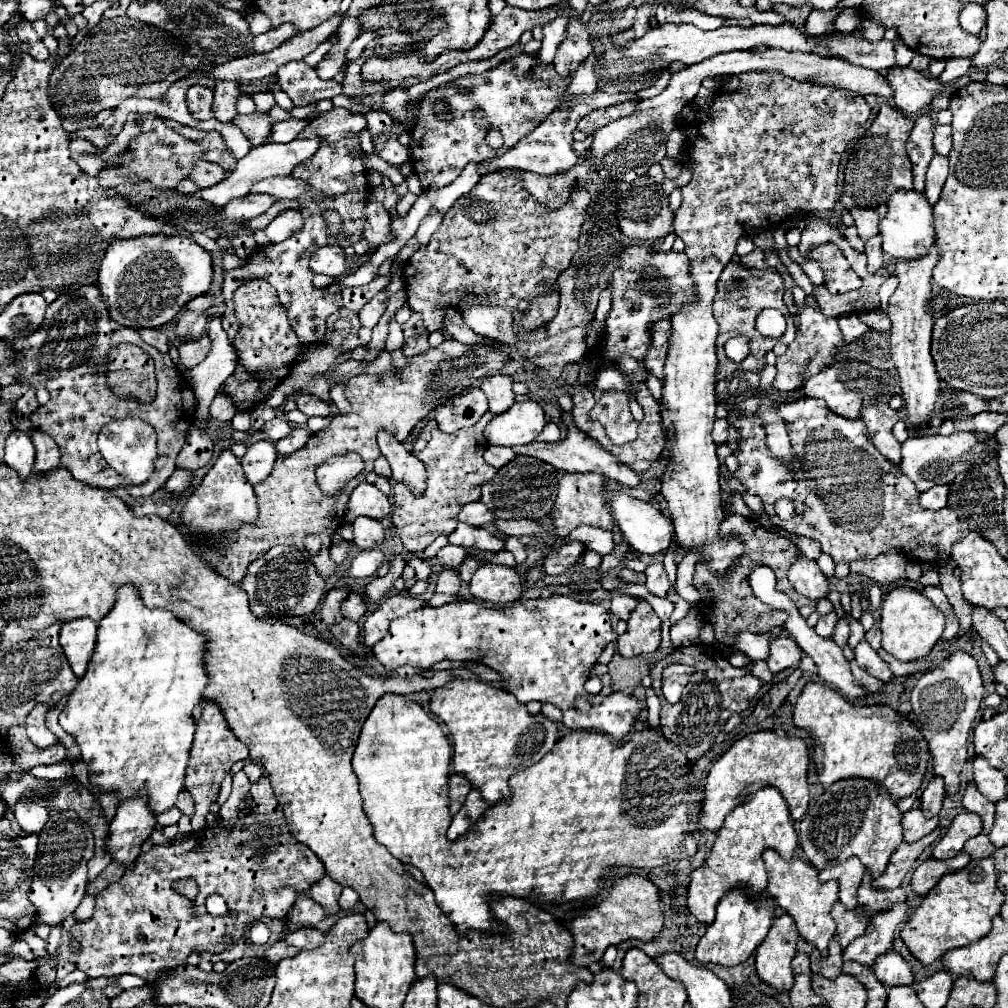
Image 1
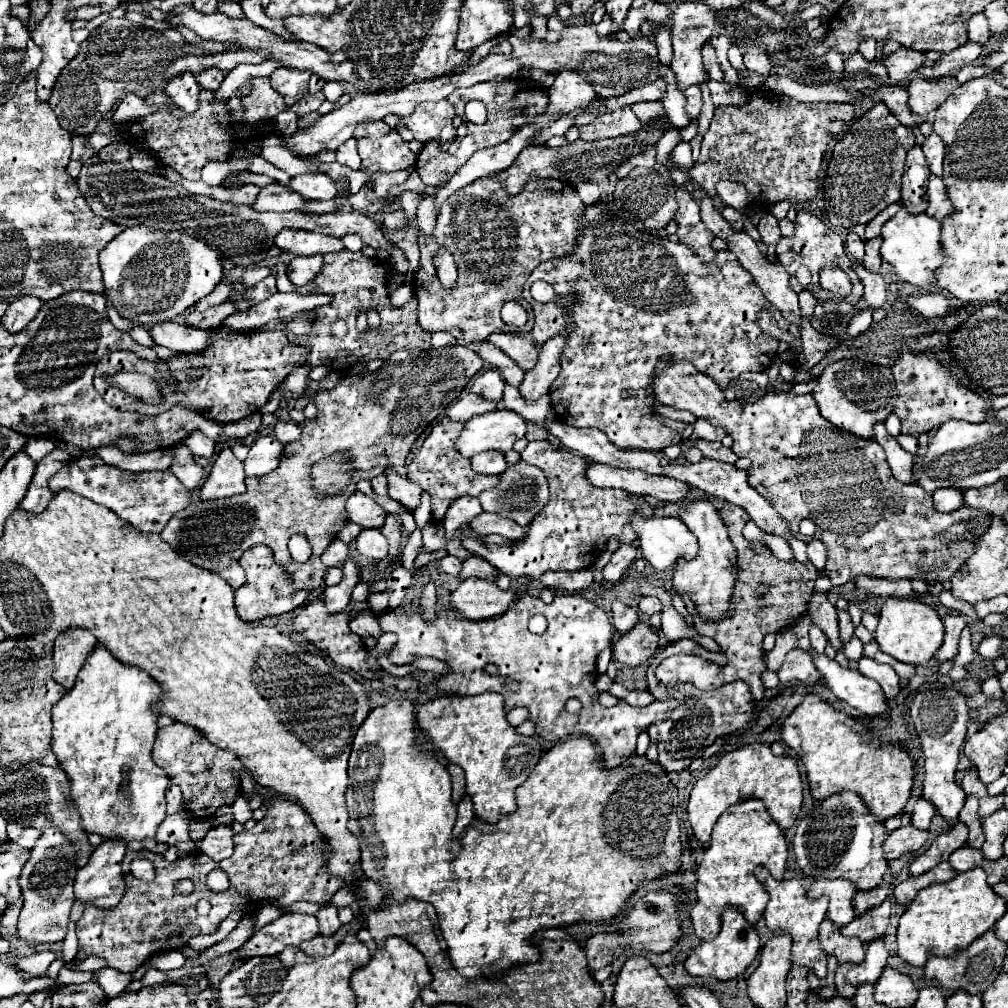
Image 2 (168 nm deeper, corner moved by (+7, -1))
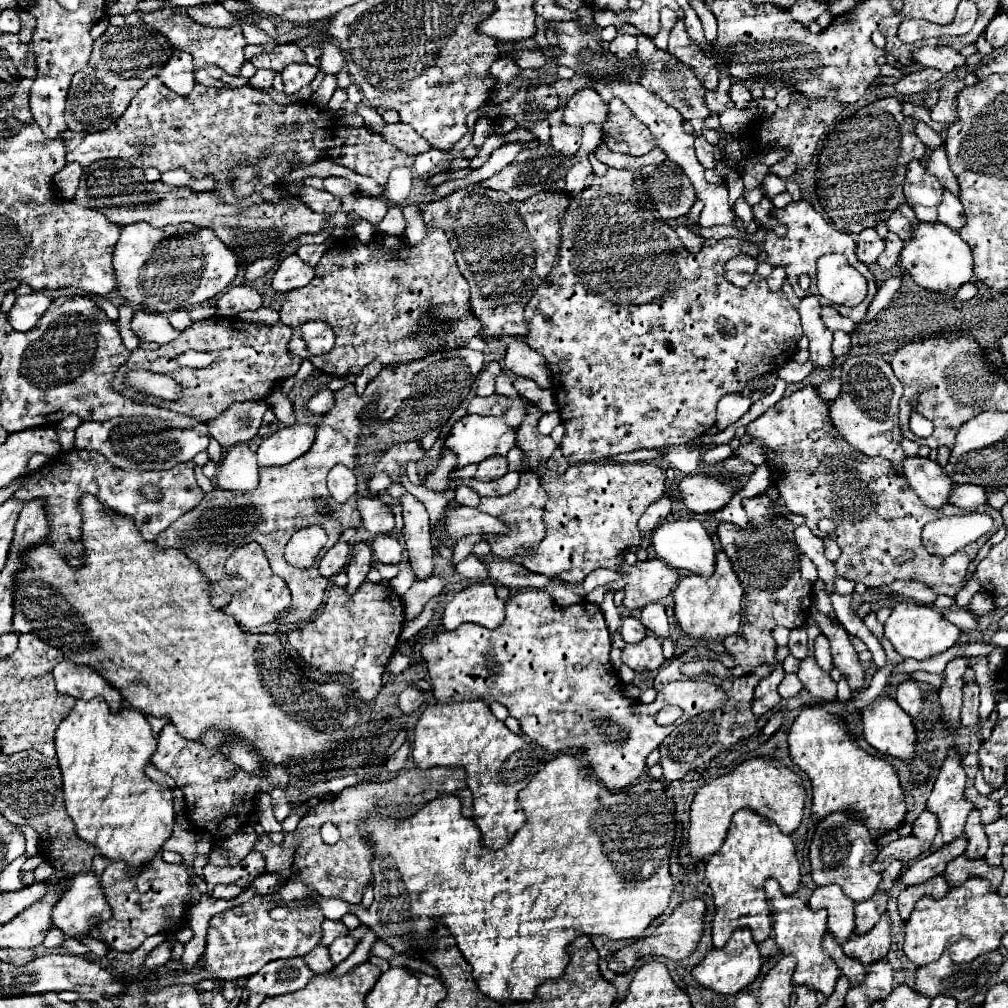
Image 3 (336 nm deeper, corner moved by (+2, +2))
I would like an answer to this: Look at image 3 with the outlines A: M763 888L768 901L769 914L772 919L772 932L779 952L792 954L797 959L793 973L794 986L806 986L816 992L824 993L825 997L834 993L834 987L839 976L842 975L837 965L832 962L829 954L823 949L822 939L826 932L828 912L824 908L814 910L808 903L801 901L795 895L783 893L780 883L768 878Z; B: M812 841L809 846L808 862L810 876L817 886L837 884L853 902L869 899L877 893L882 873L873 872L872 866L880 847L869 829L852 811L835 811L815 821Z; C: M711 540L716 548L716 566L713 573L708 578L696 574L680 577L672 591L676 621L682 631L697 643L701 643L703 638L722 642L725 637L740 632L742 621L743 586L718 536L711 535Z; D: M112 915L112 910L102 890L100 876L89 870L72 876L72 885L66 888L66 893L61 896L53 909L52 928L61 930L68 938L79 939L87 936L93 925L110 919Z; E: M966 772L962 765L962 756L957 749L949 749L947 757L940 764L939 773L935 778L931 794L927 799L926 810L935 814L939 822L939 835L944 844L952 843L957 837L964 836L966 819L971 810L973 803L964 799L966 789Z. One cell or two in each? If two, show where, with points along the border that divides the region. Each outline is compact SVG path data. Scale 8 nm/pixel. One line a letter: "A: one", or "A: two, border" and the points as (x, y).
A: one
B: one
C: one
D: one
E: one

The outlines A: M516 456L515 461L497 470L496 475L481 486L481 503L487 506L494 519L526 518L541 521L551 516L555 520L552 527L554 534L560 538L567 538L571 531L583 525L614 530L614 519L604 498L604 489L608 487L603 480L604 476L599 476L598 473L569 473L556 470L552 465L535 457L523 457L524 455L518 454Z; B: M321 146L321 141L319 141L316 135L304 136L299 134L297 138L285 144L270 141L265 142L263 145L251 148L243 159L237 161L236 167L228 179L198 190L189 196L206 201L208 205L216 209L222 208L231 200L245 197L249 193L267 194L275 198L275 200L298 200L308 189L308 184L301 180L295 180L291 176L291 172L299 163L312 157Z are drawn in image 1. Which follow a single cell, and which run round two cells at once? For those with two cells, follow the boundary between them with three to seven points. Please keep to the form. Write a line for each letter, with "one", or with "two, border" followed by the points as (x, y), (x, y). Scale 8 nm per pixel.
A: two, border (557, 470), (557, 489), (551, 515)
B: two, border (290, 176), (263, 178), (252, 186), (249, 190), (250, 192)

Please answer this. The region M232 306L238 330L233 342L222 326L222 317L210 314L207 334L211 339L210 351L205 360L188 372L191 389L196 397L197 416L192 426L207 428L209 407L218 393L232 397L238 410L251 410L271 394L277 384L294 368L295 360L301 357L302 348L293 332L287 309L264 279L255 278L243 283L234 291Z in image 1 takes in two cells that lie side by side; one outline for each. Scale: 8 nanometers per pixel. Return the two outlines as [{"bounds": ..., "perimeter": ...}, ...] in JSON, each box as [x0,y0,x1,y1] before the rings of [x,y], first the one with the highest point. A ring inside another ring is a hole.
[{"bounds":[220,278,302,410],"perimeter":[[[255,278],[243,283],[234,291],[232,306],[238,322],[232,347],[237,352],[237,368],[220,388],[220,393],[232,397],[238,410],[251,410],[271,394],[277,384],[294,368],[295,360],[301,357],[302,348],[293,332],[287,309],[264,279]]]},{"bounds":[188,314,237,429],"perimeter":[[[210,314],[208,318],[208,330],[207,334],[211,339],[210,351],[208,351],[205,360],[201,361],[199,365],[195,365],[188,372],[188,378],[190,380],[191,389],[196,397],[196,404],[198,409],[196,410],[197,416],[194,418],[192,426],[199,429],[207,428],[208,418],[210,416],[209,407],[213,398],[220,393],[220,388],[223,383],[227,381],[228,377],[234,373],[235,368],[237,368],[237,352],[235,348],[232,347],[232,342],[229,342],[229,338],[222,326],[222,317],[216,317]]]}]

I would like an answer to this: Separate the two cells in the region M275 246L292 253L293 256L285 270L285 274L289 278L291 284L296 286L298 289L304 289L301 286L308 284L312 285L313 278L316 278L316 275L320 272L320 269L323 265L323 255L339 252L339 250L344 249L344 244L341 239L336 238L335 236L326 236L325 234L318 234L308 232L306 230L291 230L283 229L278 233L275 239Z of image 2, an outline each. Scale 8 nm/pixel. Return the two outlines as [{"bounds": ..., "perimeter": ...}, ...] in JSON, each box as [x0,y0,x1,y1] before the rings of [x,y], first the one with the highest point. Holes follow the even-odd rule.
[{"bounds":[275,229,344,257],"perimeter":[[[283,229],[278,233],[275,246],[300,257],[324,255],[344,249],[342,240],[335,236],[291,229]]]},{"bounds":[285,255,323,289],"perimeter":[[[293,255],[289,264],[286,265],[285,274],[291,284],[298,289],[304,289],[301,286],[312,285],[313,278],[320,272],[323,265],[323,255],[312,255],[311,257],[300,257]]]}]

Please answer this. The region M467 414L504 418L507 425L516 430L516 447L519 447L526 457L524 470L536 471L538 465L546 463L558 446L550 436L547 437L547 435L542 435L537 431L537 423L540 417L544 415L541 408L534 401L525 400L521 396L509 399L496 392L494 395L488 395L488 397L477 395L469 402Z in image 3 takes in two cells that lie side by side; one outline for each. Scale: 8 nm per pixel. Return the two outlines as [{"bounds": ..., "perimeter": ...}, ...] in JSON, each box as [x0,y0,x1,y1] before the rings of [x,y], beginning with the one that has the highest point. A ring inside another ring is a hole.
[{"bounds":[467,392,526,430],"perimeter":[[[495,392],[494,395],[488,395],[488,397],[480,395],[473,397],[467,407],[467,414],[499,416],[506,420],[509,427],[516,430],[526,413],[525,406],[526,400],[521,396],[509,399]]]},{"bounds":[516,400,558,471],"perimeter":[[[526,400],[525,410],[522,423],[516,429],[516,447],[519,447],[526,457],[524,470],[536,471],[539,464],[548,461],[558,445],[550,436],[537,431],[537,423],[544,415],[538,404]]]}]

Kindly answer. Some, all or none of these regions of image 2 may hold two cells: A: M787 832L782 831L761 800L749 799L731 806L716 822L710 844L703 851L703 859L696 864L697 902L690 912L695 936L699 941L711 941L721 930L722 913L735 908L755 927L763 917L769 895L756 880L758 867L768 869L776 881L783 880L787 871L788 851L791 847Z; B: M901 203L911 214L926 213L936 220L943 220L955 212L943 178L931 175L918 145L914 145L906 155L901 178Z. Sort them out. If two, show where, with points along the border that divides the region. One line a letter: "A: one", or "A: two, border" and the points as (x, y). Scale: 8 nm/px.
A: one
B: two, border (930, 174), (926, 188), (926, 212)

